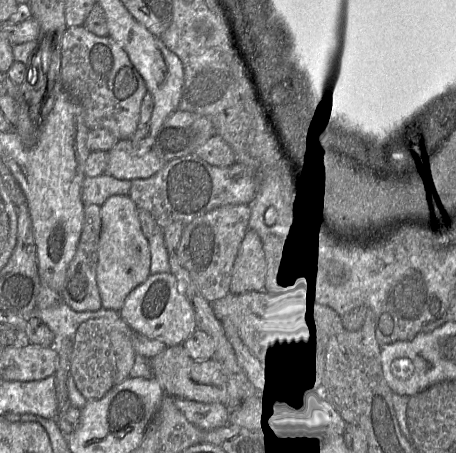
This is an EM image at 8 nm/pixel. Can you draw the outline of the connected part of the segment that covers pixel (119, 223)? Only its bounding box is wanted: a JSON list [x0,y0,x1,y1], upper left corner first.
[97,195,151,312]

